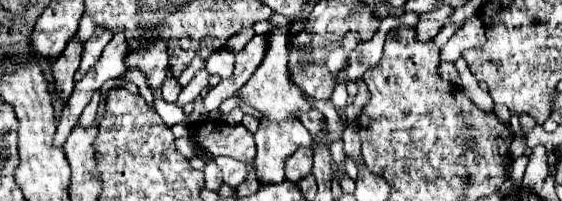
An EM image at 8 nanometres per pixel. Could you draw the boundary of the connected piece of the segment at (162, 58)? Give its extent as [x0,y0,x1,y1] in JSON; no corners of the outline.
[127,40,169,92]

